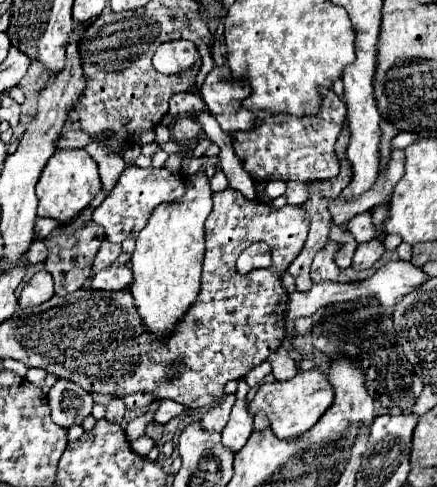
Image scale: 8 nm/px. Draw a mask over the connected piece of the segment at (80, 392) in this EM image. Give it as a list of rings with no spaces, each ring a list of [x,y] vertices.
[[[58,380],[48,392],[48,404],[52,410],[52,420],[62,428],[70,428],[74,424],[80,426],[84,418],[90,416],[94,400],[92,394],[78,384]]]

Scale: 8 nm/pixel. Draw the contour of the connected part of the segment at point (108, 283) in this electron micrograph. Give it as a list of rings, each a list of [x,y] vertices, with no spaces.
[[[110,266],[90,278],[90,288],[96,290],[120,290],[132,284],[132,270],[128,266]]]

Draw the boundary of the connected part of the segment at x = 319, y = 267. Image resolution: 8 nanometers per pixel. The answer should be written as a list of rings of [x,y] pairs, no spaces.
[[[332,240],[326,242],[326,246],[314,256],[314,262],[312,262],[312,280],[314,282],[320,282],[320,280],[338,280],[338,266],[334,262],[334,254],[336,254],[336,244]]]

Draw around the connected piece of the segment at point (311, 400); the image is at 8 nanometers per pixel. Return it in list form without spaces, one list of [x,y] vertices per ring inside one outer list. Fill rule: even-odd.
[[[308,370],[308,372],[300,372],[290,380],[284,382],[270,382],[270,384],[262,384],[256,392],[256,396],[252,398],[252,402],[248,402],[248,414],[256,416],[258,412],[264,412],[266,418],[270,420],[270,428],[278,438],[296,438],[304,432],[308,432],[318,418],[326,412],[326,408],[332,404],[334,400],[334,390],[332,384],[328,382],[326,374],[318,372],[318,370]]]

